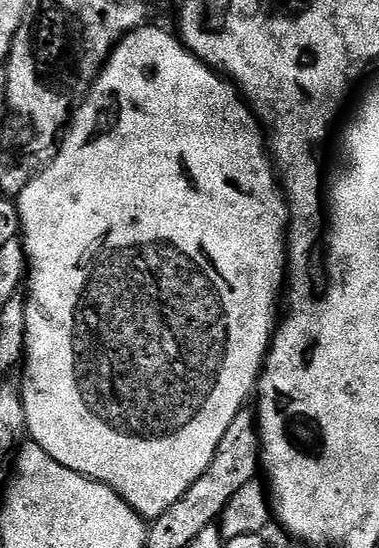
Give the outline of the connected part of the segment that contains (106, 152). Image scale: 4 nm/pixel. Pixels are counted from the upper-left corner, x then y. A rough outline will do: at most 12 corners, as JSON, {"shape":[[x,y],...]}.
{"shape":[[173,33],[16,196],[26,432],[158,518],[255,393],[288,212]]}

